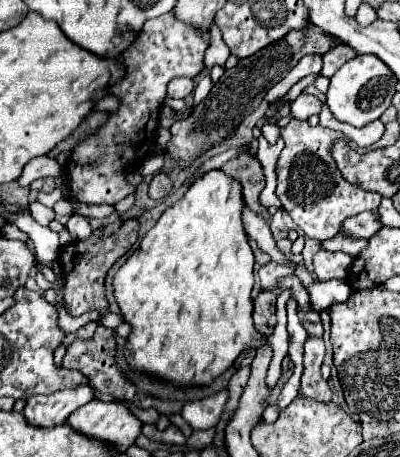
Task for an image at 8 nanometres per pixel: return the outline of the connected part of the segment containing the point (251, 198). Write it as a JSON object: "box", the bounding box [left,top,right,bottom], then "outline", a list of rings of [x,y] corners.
{"box":[221,153,265,213],"outline":[[[241,153],[239,157],[227,161],[223,167],[221,167],[223,173],[227,173],[229,177],[233,179],[239,179],[241,185],[243,185],[243,195],[245,195],[245,201],[247,205],[257,211],[257,213],[263,213],[265,209],[259,205],[259,193],[265,185],[263,181],[263,169],[261,169],[261,163],[249,153]]]}

